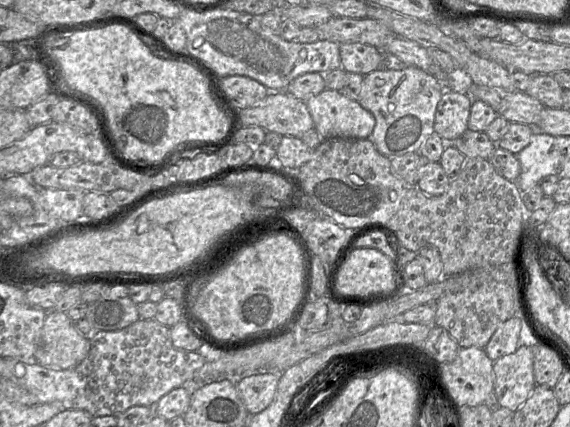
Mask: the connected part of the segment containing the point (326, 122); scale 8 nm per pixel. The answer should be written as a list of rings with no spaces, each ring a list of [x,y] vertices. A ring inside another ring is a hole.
[[[326,88],[306,104],[314,128],[326,139],[367,139],[376,124],[371,112],[337,90]]]

